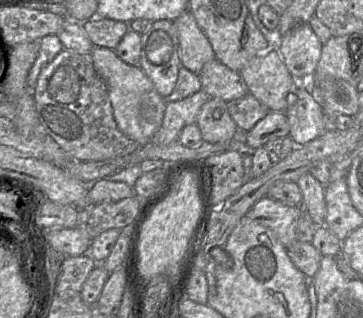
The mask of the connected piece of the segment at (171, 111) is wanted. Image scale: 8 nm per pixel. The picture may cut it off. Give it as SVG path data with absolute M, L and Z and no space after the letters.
M200 90L182 100L167 102L163 123L151 142L165 146L178 141L185 126L196 124L200 108L209 99L210 96Z

